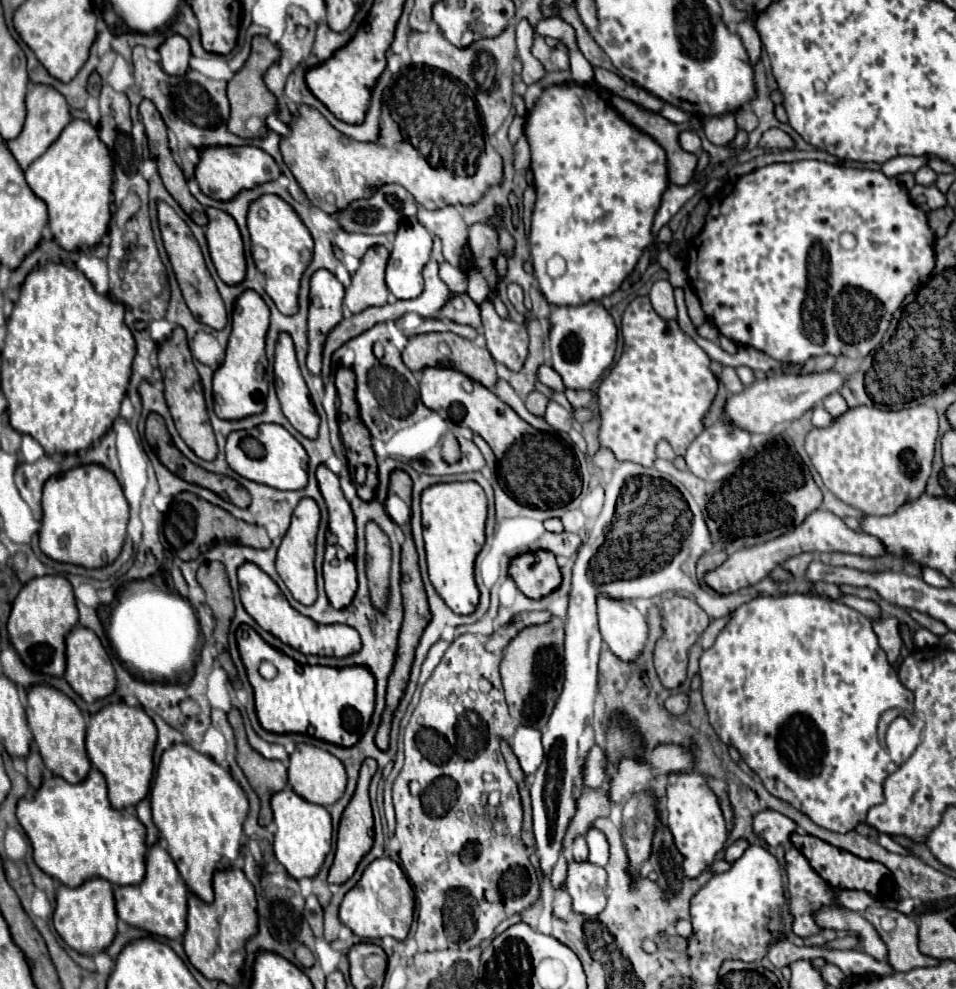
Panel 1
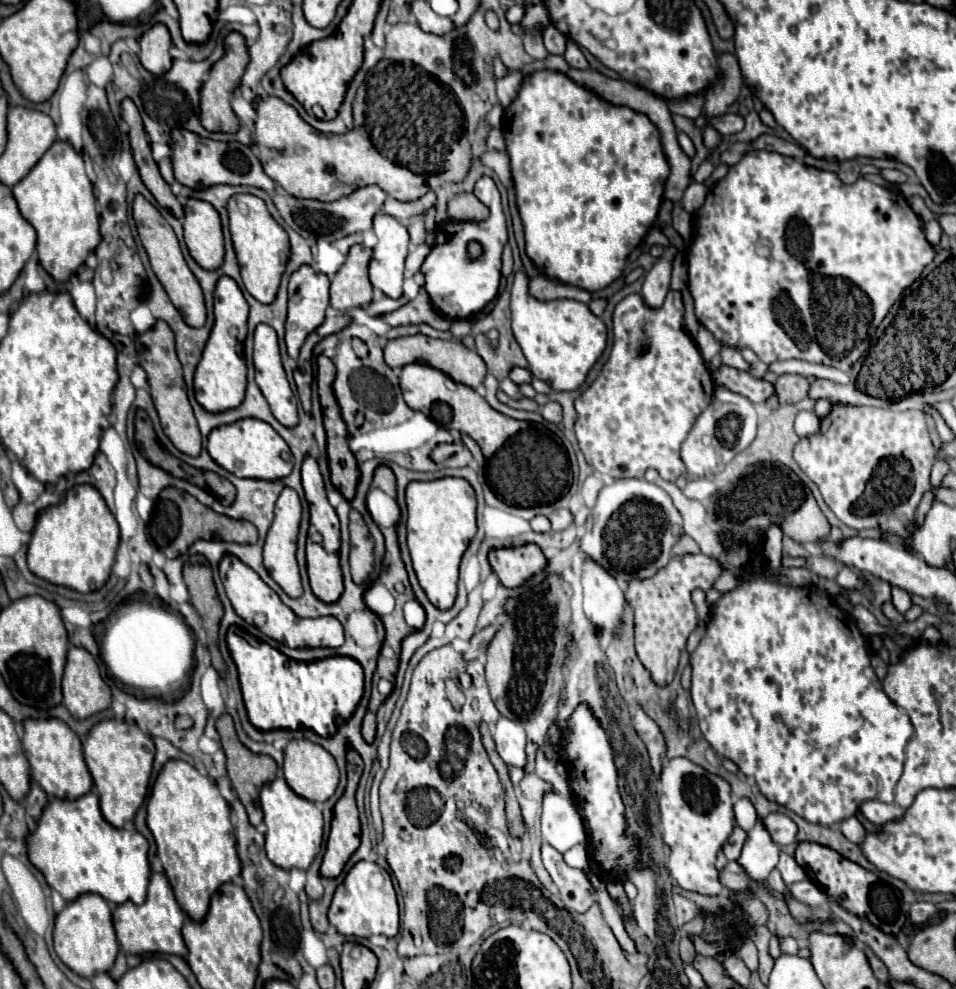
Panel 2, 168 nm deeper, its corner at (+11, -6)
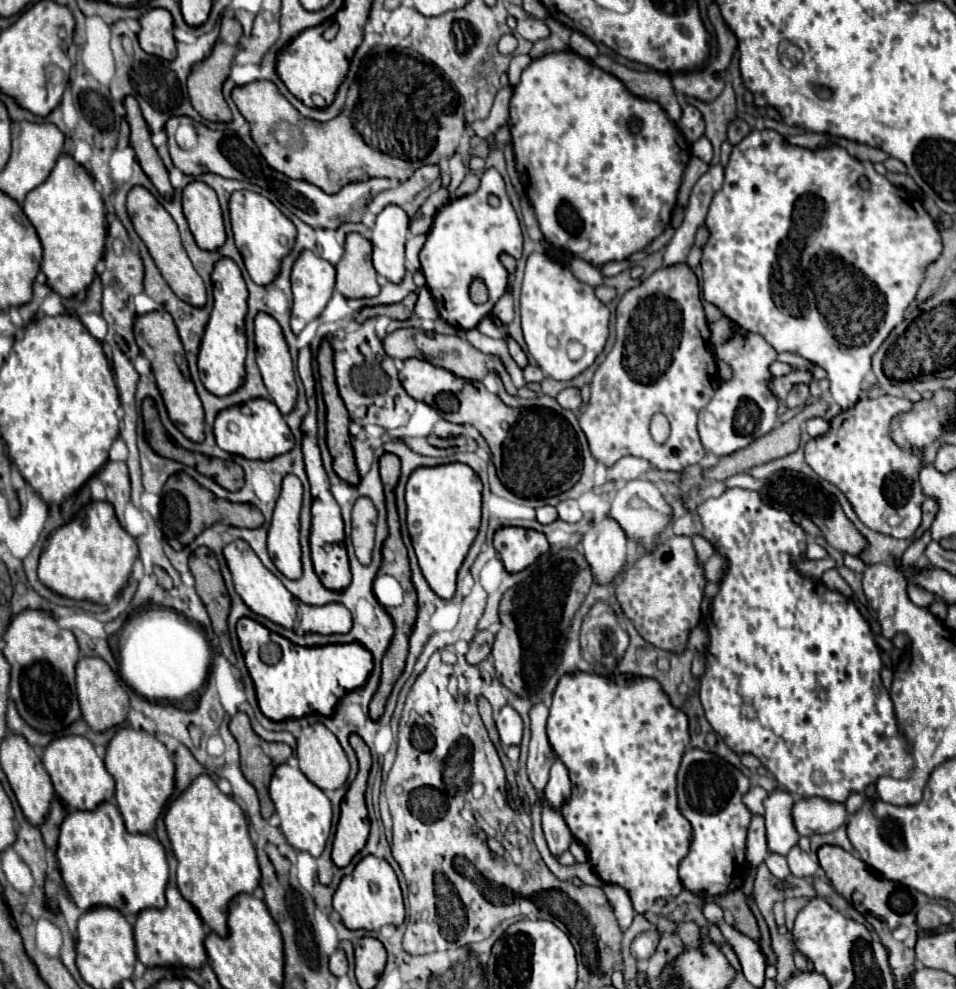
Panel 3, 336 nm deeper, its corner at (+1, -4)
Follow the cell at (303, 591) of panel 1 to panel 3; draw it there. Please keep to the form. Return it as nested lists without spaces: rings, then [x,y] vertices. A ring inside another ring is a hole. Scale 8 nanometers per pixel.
[[[286,474],[282,480],[282,490],[280,490],[278,500],[276,500],[270,530],[268,530],[268,554],[274,562],[274,566],[278,570],[282,570],[282,574],[286,578],[292,578],[292,580],[302,576],[302,562],[300,562],[300,548],[298,548],[300,546],[300,542],[298,542],[300,506],[302,506],[302,484],[294,474]]]

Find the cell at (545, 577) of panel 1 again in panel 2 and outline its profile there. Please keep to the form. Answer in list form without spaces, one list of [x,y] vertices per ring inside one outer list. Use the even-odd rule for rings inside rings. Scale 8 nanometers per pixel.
[[[536,544],[492,550],[488,560],[506,588],[520,588],[528,576],[536,576],[546,568],[546,558]]]

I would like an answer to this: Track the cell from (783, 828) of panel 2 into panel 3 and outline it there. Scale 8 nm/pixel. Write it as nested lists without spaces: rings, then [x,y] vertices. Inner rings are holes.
[[[820,796],[798,798],[794,806],[794,824],[800,836],[828,834],[846,822],[848,810],[840,802],[830,802]]]

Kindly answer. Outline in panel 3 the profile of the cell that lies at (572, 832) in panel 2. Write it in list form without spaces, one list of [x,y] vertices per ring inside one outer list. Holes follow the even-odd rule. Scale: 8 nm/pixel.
[[[554,754],[554,762],[550,768],[550,780],[546,784],[546,800],[552,808],[560,810],[562,802],[566,802],[570,798],[570,778],[568,778],[568,770],[566,766],[562,766],[562,762],[556,758]]]

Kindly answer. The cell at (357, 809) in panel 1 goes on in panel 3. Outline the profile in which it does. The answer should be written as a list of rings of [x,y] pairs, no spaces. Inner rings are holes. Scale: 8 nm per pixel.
[[[352,734],[350,736],[350,744],[358,756],[358,762],[360,762],[360,770],[354,778],[354,782],[348,786],[348,792],[342,800],[342,812],[340,812],[340,820],[338,820],[338,826],[336,826],[336,834],[334,834],[334,844],[332,844],[332,860],[336,866],[346,866],[354,854],[358,854],[366,840],[368,840],[368,832],[370,832],[370,822],[368,819],[368,810],[366,804],[364,804],[364,790],[367,788],[367,781],[370,772],[370,748],[362,742],[362,738],[358,734]]]

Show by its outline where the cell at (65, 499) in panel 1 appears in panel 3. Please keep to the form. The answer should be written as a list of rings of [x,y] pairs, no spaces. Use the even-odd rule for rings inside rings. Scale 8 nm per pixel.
[[[92,502],[72,522],[54,530],[40,556],[38,578],[46,588],[64,598],[108,606],[128,584],[136,556],[136,540],[116,520],[112,504]]]

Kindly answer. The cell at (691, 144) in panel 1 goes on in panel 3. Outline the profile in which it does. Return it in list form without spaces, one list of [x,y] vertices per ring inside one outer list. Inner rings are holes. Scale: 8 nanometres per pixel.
[[[702,136],[700,140],[696,140],[692,144],[692,154],[698,156],[700,160],[704,160],[706,164],[710,164],[710,160],[712,160],[712,144],[710,144],[710,140],[706,136]]]

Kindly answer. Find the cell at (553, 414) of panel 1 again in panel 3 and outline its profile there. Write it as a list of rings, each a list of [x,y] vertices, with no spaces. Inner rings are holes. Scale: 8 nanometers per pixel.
[[[572,386],[564,388],[564,390],[556,396],[556,400],[558,400],[560,406],[564,406],[564,408],[568,408],[568,410],[572,410],[572,412],[576,412],[576,410],[580,408],[580,404],[582,404],[580,390],[578,390],[578,388],[572,388]]]

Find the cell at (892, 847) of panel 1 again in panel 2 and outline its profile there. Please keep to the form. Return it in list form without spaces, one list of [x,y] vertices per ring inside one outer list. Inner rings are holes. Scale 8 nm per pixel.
[[[856,816],[846,818],[846,820],[840,824],[840,830],[842,830],[842,834],[844,834],[850,842],[854,842],[854,844],[862,844],[862,842],[864,842],[866,830],[864,830],[864,826],[858,822]]]

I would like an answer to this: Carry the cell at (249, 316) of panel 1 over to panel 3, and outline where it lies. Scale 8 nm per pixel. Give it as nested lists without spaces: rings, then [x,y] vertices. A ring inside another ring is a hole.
[[[220,258],[212,270],[214,282],[214,306],[210,320],[204,328],[200,350],[198,350],[198,370],[202,384],[208,392],[216,396],[232,394],[244,382],[244,358],[246,358],[246,334],[244,334],[244,316],[246,316],[246,284],[240,274],[240,268],[230,258]]]

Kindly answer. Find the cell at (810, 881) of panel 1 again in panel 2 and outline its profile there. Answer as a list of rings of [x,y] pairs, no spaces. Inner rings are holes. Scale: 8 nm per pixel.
[[[782,852],[782,854],[780,854],[780,862],[778,862],[776,868],[780,870],[780,874],[782,874],[782,878],[784,878],[784,882],[786,882],[788,886],[806,878],[806,872],[796,864],[796,860],[794,860],[790,854],[784,854],[784,852]]]

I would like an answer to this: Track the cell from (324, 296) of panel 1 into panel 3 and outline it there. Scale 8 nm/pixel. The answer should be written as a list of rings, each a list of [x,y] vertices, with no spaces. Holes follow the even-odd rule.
[[[302,250],[292,266],[292,314],[290,326],[298,334],[308,322],[320,316],[334,292],[336,270],[330,262],[310,250]]]

